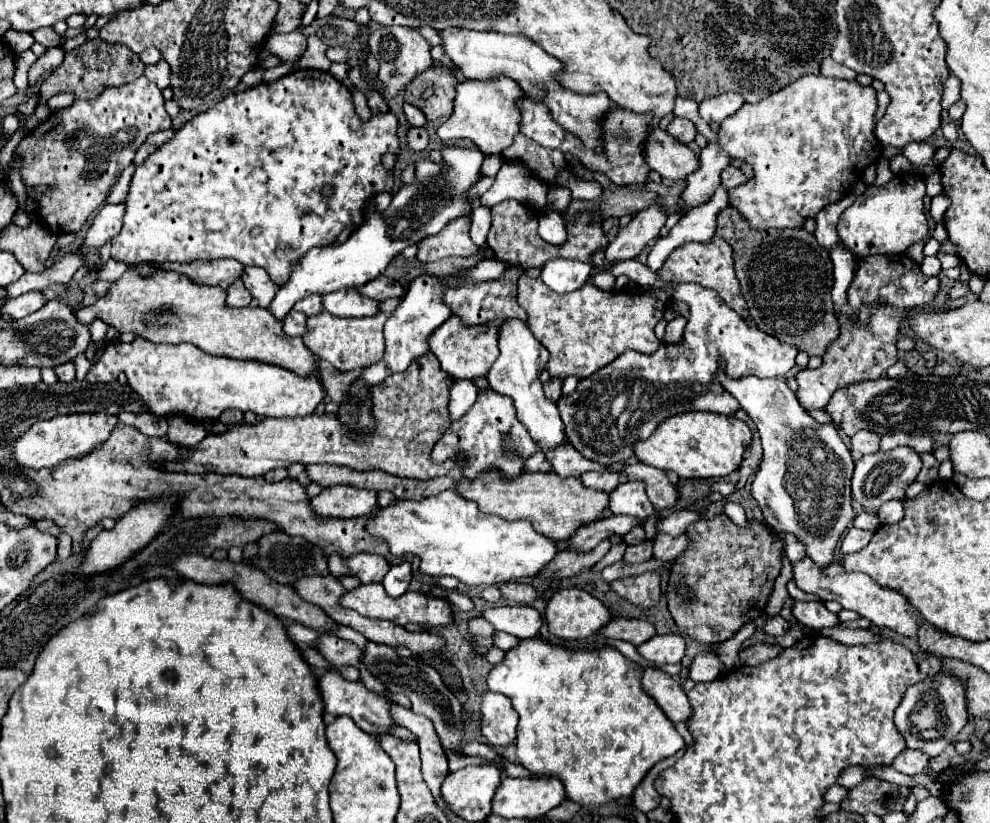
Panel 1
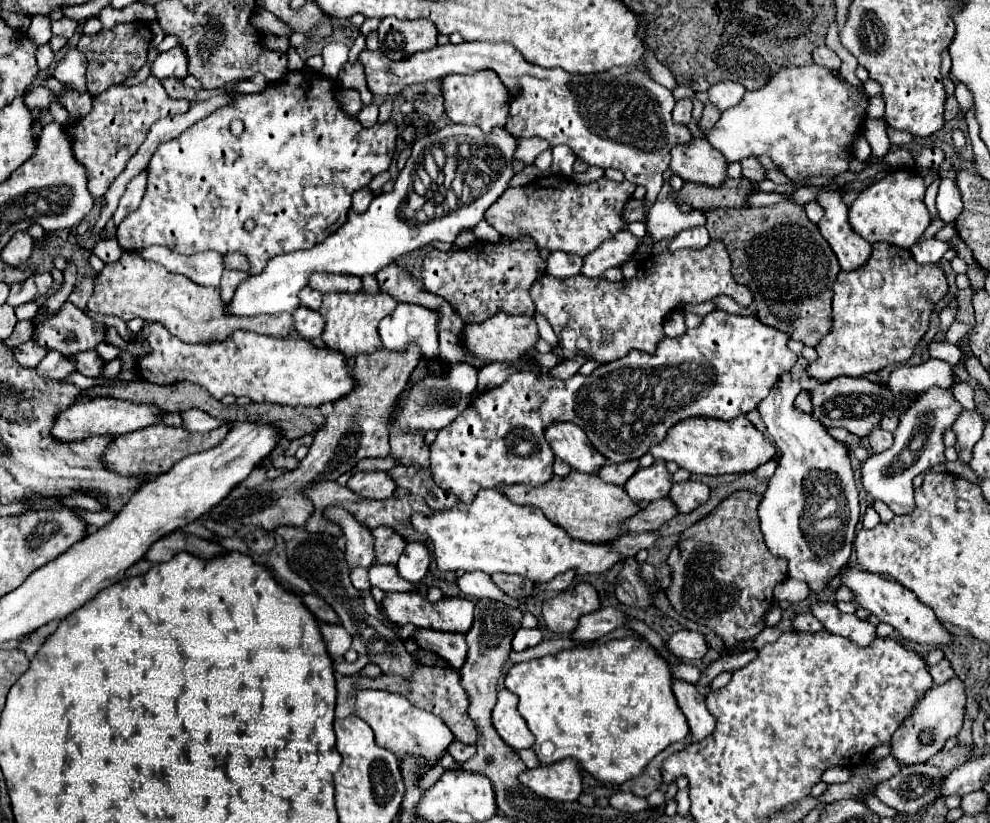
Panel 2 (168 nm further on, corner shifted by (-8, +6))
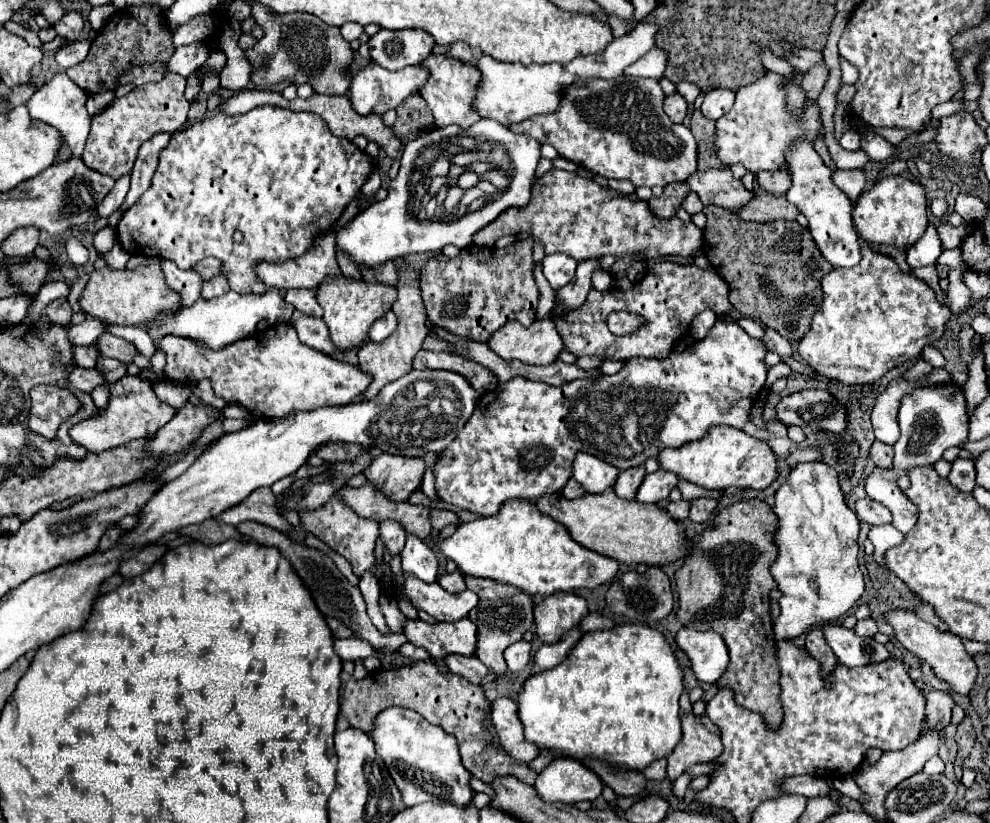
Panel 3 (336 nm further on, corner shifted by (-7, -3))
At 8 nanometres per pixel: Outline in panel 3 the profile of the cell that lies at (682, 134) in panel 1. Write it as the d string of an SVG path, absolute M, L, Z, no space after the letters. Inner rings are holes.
M680 94L666 96L666 100L664 100L664 112L668 114L668 118L672 122L678 122L680 124L684 120L686 112L688 112L688 104L686 104L686 100Z

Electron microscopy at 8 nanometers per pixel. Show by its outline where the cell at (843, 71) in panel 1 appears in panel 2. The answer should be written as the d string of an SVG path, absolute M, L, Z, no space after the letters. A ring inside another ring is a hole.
M821 45L813 51L813 61L821 67L827 67L827 69L839 69L841 67L841 59L837 57L835 51L831 51L827 45Z

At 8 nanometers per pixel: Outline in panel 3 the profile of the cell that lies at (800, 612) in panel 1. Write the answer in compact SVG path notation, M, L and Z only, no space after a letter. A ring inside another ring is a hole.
M824 624L822 632L828 646L836 654L838 662L844 666L866 666L886 660L890 652L878 644L874 638L860 638L854 630L848 630L840 624Z

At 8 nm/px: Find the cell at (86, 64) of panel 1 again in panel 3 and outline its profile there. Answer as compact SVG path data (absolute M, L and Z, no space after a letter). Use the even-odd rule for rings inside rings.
M130 6L116 10L108 22L102 26L98 36L94 38L90 52L86 60L70 70L66 74L70 80L74 80L86 94L102 94L108 90L114 90L120 84L120 76L128 74L130 68L144 66L148 62L168 62L174 54L172 46L172 30L164 24L162 8L160 6Z

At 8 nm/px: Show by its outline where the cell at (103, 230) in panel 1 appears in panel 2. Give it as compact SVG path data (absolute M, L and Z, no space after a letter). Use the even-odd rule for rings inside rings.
M143 169L137 177L133 177L129 181L127 191L119 199L119 207L115 211L115 225L119 225L127 217L127 213L131 213L139 205L143 193L145 193L145 187L147 187L147 169Z

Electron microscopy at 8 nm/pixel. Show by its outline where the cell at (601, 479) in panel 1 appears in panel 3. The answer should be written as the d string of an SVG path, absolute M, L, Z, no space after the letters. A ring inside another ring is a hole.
M636 466L636 468L628 468L624 472L620 472L616 484L614 484L614 492L620 496L620 498L626 498L626 500L634 500L636 496L636 490L638 486L642 484L644 480L644 466Z

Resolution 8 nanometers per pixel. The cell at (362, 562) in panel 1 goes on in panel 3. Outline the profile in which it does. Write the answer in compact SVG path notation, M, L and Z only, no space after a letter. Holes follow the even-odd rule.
M384 520L384 522L380 522L380 538L384 542L384 548L390 552L390 556L398 556L404 548L406 534L398 522Z

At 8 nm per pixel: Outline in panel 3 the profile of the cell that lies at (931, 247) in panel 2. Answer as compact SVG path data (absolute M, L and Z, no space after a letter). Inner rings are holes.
M928 226L924 236L908 248L908 264L912 268L922 268L922 266L934 266L938 262L938 256L942 254L942 244L936 234L934 226Z

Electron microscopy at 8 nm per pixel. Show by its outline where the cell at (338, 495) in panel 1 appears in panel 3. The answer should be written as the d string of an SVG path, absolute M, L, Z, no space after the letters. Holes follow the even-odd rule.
M380 454L370 468L364 470L366 480L388 500L404 502L408 496L418 490L424 474L424 460L422 458L404 458L404 456L390 456Z

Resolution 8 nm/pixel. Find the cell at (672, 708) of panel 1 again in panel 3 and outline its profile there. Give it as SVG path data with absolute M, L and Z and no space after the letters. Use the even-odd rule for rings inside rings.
M684 712L680 720L684 738L668 756L670 782L674 782L692 764L716 760L722 750L720 732L706 716L698 718L694 712Z

